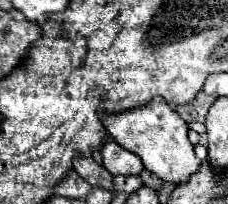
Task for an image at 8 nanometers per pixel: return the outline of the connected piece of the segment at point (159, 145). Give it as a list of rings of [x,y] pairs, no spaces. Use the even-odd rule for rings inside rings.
[[[153,99],[149,105],[127,113],[107,115],[103,117],[103,125],[121,147],[129,149],[143,161],[149,173],[157,175],[167,183],[183,185],[201,167],[201,161],[195,157],[193,145],[187,139],[187,123],[163,99]]]

